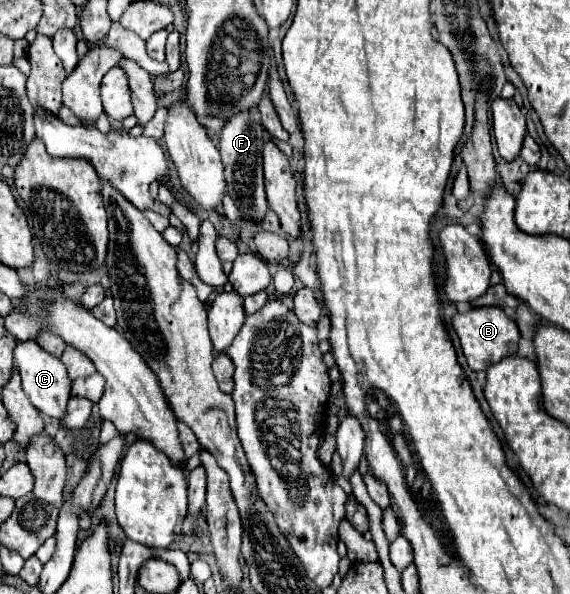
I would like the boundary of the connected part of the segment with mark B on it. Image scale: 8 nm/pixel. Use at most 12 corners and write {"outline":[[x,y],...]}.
{"outline":[[499,307],[451,319],[473,371],[517,353],[519,327]]}

